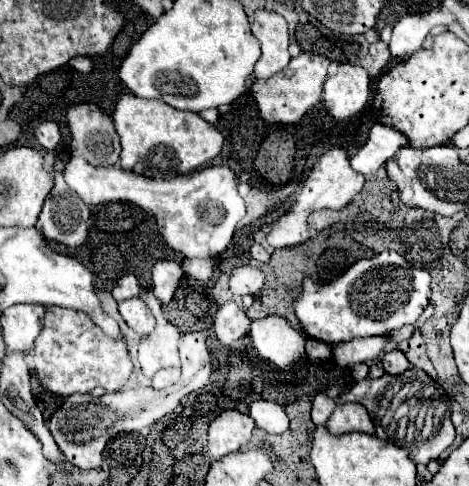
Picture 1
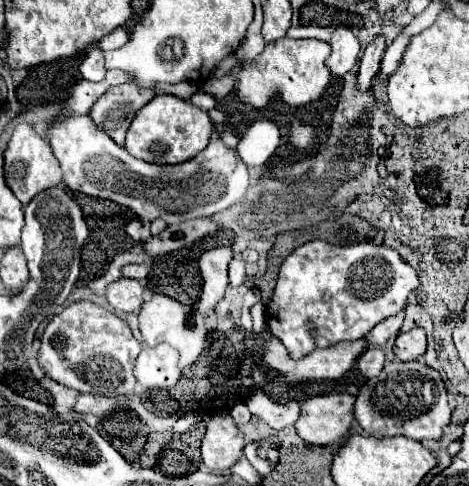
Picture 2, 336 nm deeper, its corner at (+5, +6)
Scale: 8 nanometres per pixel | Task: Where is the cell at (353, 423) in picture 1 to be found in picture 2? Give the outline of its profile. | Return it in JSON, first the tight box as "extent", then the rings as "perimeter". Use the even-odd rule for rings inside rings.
{"extent":[296,392,354,446],"perimeter":[[[332,392],[312,396],[300,404],[296,434],[314,446],[328,446],[344,438],[354,420],[354,396],[348,392]]]}

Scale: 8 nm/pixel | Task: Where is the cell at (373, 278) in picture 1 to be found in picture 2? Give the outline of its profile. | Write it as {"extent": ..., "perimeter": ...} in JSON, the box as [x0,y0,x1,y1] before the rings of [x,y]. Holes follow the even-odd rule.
{"extent":[266,240,420,360],"perimeter":[[[310,240],[298,246],[280,266],[278,284],[266,302],[266,324],[292,360],[308,356],[316,346],[330,348],[338,342],[364,338],[378,322],[398,314],[406,298],[420,284],[416,270],[396,250],[372,242],[336,246]],[[308,324],[316,324],[320,342],[310,336]]]}

